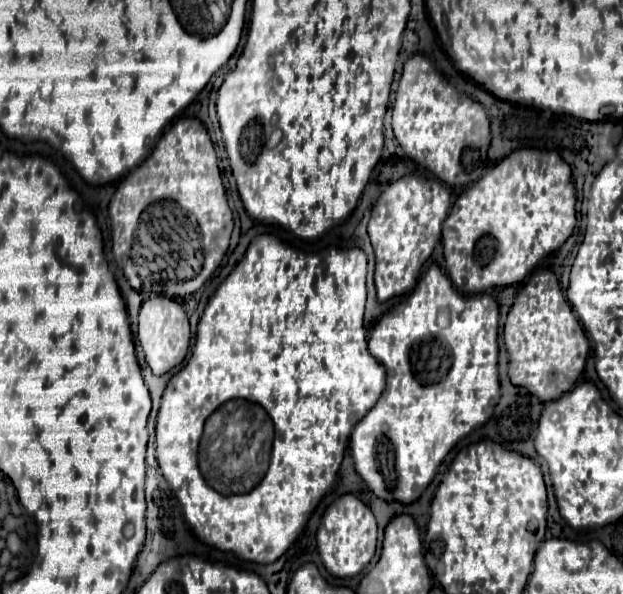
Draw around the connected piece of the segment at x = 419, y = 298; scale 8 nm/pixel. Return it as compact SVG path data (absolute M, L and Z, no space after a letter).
M437 263L425 271L407 299L375 323L369 333L369 351L385 365L387 387L375 407L352 430L349 451L357 473L377 497L401 503L419 499L451 447L491 417L499 401L497 331L497 301L487 293L459 293Z

